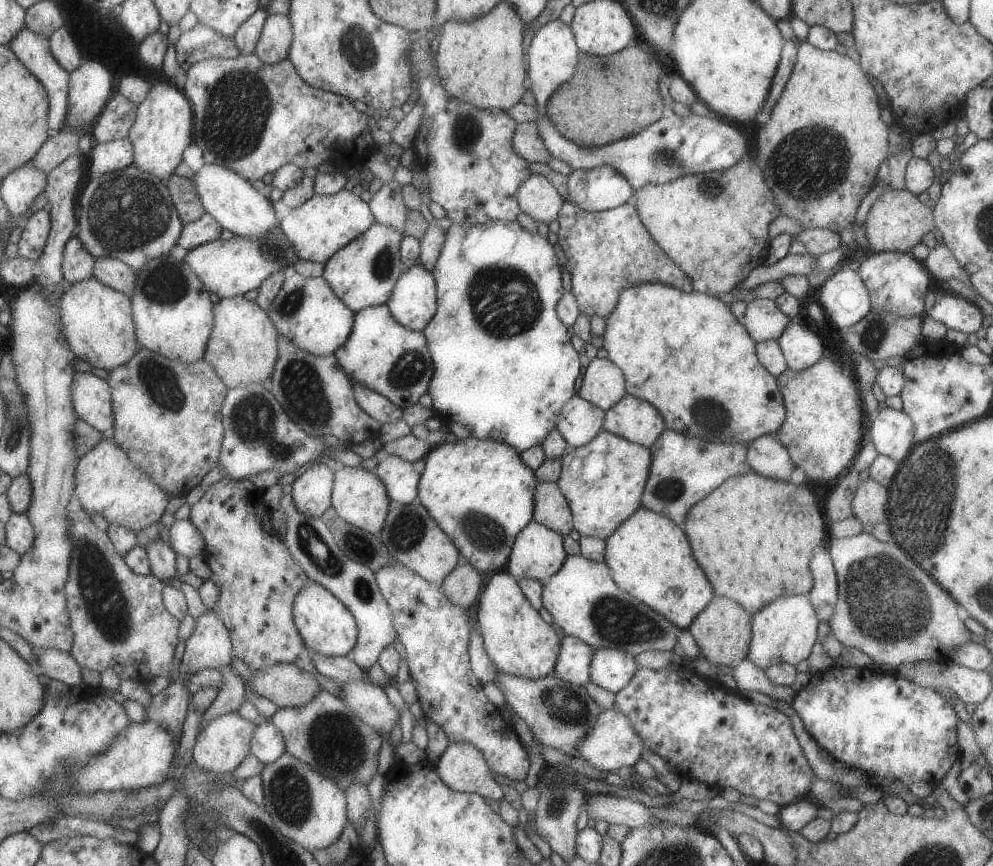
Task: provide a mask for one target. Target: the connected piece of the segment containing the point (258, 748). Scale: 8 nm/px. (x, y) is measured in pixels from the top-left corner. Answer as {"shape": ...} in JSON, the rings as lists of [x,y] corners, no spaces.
{"shape":[[[263,723],[254,728],[250,753],[264,765],[275,762],[285,751],[282,734],[273,724]]]}

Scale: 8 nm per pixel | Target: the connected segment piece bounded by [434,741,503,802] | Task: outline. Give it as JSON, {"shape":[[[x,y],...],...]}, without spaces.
{"shape":[[[449,741],[434,769],[443,784],[452,791],[475,793],[498,802],[503,799],[499,784],[491,777],[483,755],[474,746]]]}

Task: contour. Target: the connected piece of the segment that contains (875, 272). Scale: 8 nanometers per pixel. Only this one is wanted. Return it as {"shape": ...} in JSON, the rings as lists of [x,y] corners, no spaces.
{"shape":[[[897,251],[874,253],[860,262],[858,273],[868,290],[871,310],[895,312],[901,317],[925,315],[923,297],[933,280],[924,264],[910,254]]]}

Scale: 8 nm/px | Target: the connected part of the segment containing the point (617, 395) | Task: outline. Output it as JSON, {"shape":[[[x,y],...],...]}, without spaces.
{"shape":[[[592,358],[584,369],[578,395],[604,412],[626,394],[621,370],[608,358]]]}

